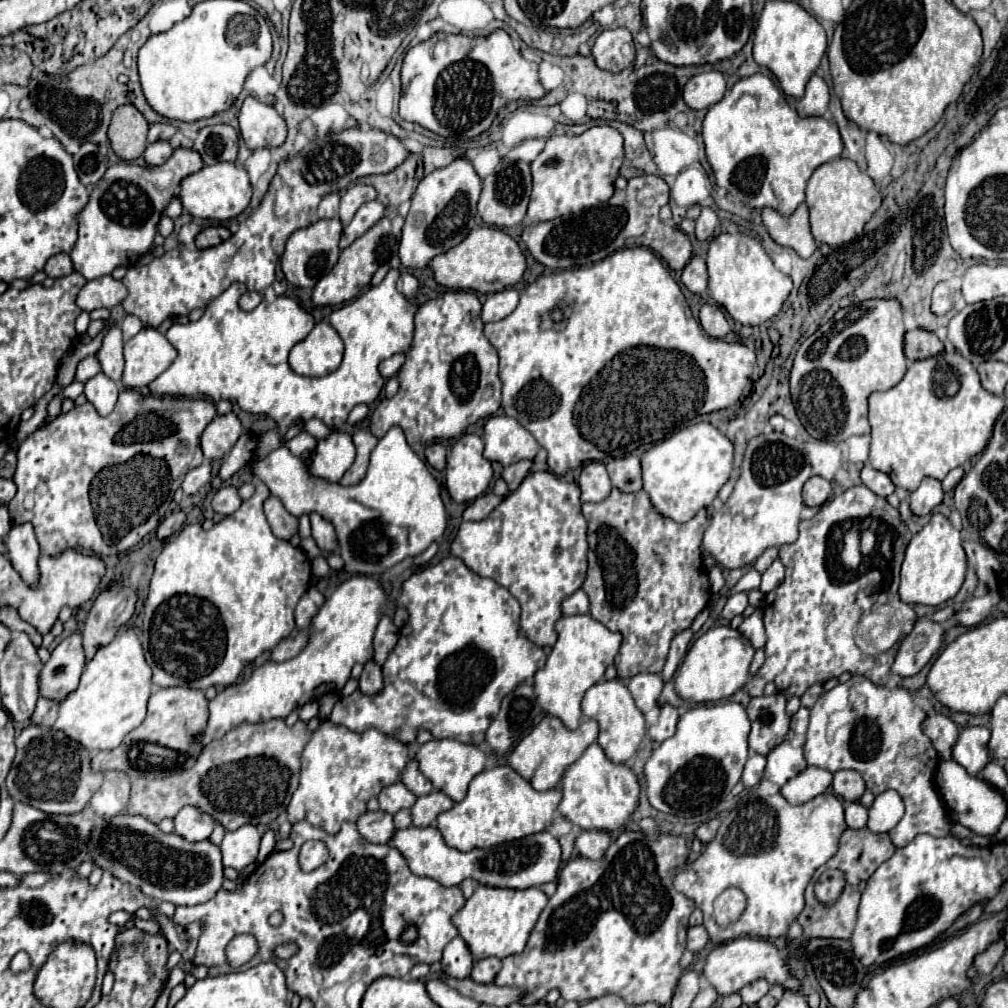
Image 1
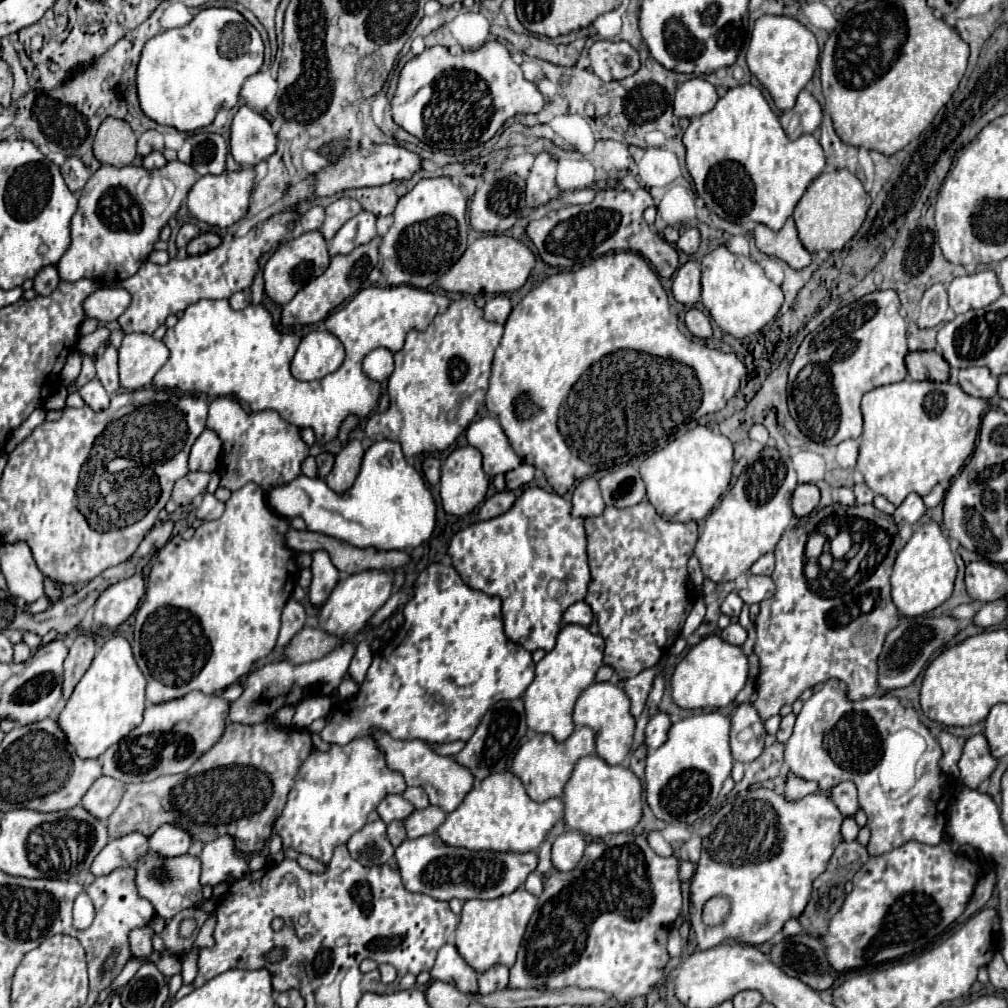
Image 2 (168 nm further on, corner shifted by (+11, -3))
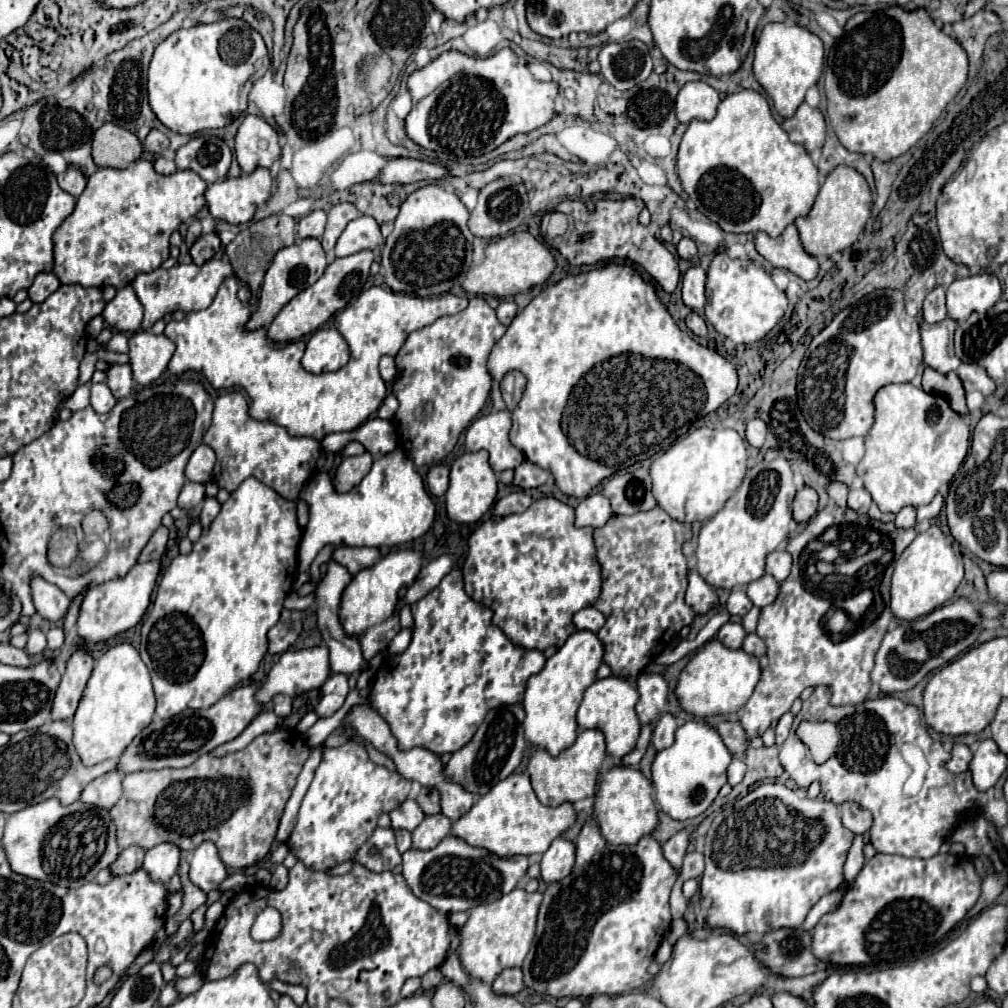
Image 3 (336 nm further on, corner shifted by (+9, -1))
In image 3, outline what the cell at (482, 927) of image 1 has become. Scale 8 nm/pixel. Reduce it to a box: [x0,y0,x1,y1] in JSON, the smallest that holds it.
[458,888,542,984]

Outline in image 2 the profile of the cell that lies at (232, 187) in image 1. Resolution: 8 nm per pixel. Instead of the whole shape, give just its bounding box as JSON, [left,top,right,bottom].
[188,168,256,228]

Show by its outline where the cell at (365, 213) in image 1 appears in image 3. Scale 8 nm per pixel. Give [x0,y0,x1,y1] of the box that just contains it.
[336,216,384,256]

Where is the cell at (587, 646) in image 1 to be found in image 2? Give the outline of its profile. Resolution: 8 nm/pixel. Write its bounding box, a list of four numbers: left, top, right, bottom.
[524,624,604,742]

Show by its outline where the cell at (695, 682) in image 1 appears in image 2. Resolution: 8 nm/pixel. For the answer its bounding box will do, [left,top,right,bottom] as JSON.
[672,636,748,710]

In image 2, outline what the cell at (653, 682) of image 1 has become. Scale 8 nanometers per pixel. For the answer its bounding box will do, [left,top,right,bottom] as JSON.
[624,662,660,718]

